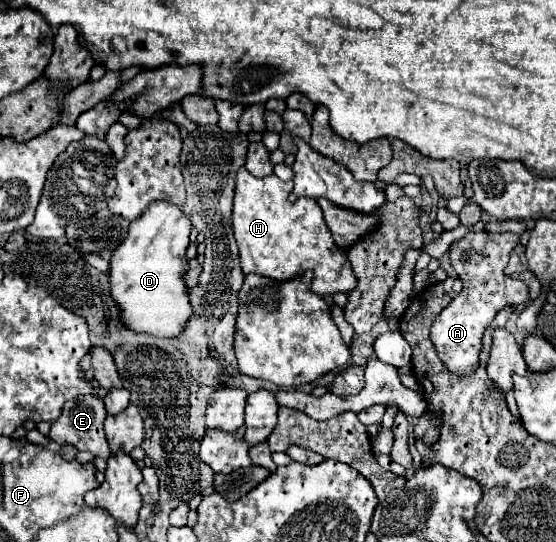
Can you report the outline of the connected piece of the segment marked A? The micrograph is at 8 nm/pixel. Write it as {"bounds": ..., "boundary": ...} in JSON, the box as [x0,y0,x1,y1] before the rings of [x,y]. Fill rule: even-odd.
{"bounds":[431,233,529,375],"boundary":[[[467,233],[449,249],[451,265],[463,281],[463,291],[451,301],[453,309],[451,305],[445,307],[445,311],[441,311],[441,315],[433,323],[431,341],[435,343],[441,361],[455,375],[471,375],[477,369],[483,331],[495,319],[497,311],[507,305],[513,307],[517,303],[529,301],[529,287],[523,281],[515,281],[503,273],[517,243],[519,235],[513,233]],[[463,251],[473,251],[471,261],[463,261]]]}

